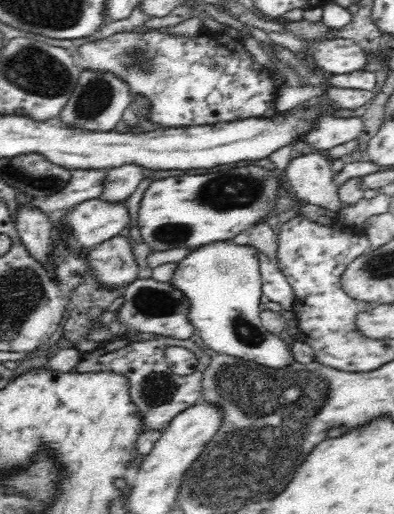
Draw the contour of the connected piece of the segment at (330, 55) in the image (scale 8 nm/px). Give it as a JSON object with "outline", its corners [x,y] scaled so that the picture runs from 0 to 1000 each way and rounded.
{"outline":[[[850,74],[787,86],[797,134],[827,146],[929,136],[934,103],[893,76]]]}

